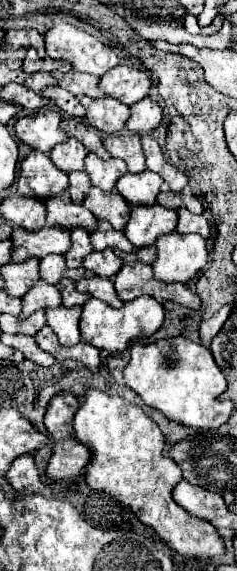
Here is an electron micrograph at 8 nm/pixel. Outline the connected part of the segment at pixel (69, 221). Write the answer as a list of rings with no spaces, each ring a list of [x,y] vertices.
[[[67,191],[47,199],[45,205],[47,205],[47,227],[63,227],[63,229],[83,227],[89,233],[97,229],[95,215],[83,205],[75,205],[67,195]]]

